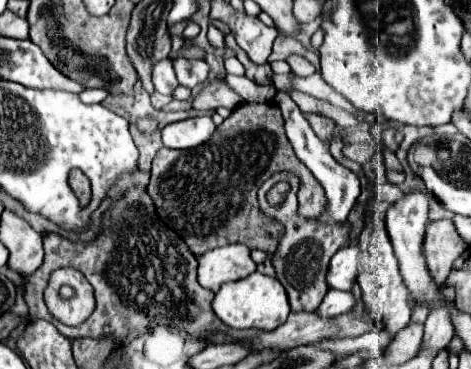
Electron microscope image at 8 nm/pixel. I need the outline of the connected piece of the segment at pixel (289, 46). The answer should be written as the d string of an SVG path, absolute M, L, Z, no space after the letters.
M277 36L277 38L275 38L275 42L273 42L273 52L271 52L271 56L269 56L269 62L273 62L273 60L287 60L291 54L303 56L303 58L309 60L309 62L315 66L315 70L319 72L319 56L317 56L315 52L303 48L297 40L293 40L293 38L289 38L289 36L287 36L287 38L285 38L285 36Z

